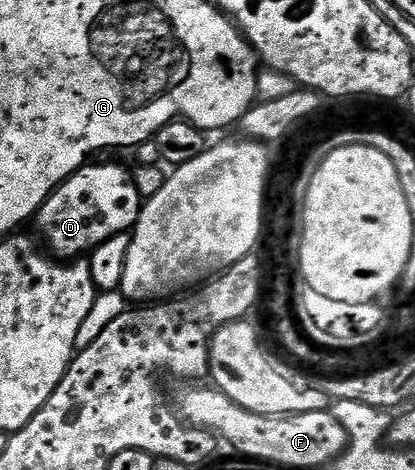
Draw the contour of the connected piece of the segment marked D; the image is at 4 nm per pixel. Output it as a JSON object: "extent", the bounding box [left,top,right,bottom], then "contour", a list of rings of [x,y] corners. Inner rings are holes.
{"extent":[36,164,144,258],"contour":[[[94,164],[85,166],[72,173],[68,179],[59,184],[56,191],[50,193],[50,197],[43,202],[36,215],[38,232],[42,235],[41,243],[51,248],[49,251],[58,258],[82,258],[94,251],[100,242],[108,242],[121,232],[130,232],[138,222],[138,215],[142,213],[144,197],[136,190],[131,169],[121,168],[118,164]]]}

